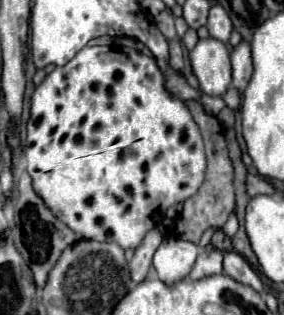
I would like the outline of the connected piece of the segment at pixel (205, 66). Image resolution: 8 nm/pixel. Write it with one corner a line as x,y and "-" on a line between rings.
205,38
189,52
193,74
199,86
209,96
223,96
231,86
231,62
229,50
221,40

